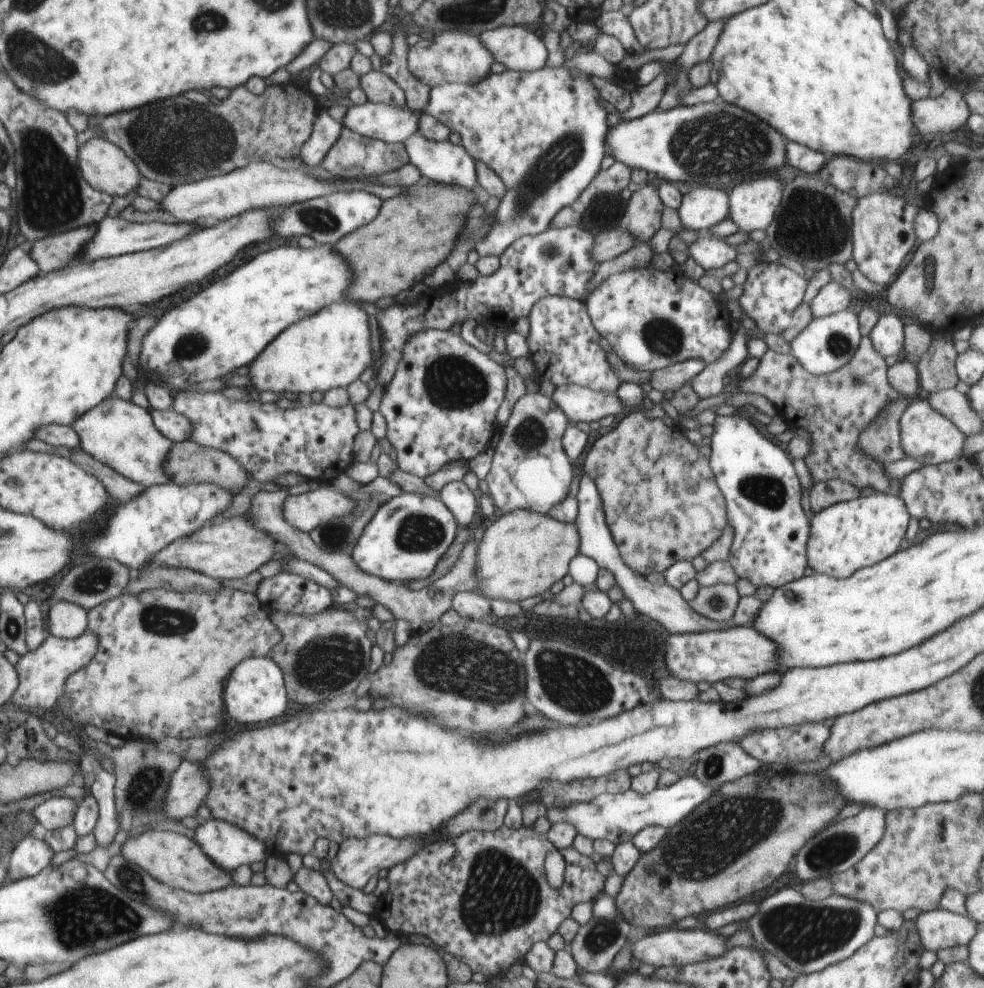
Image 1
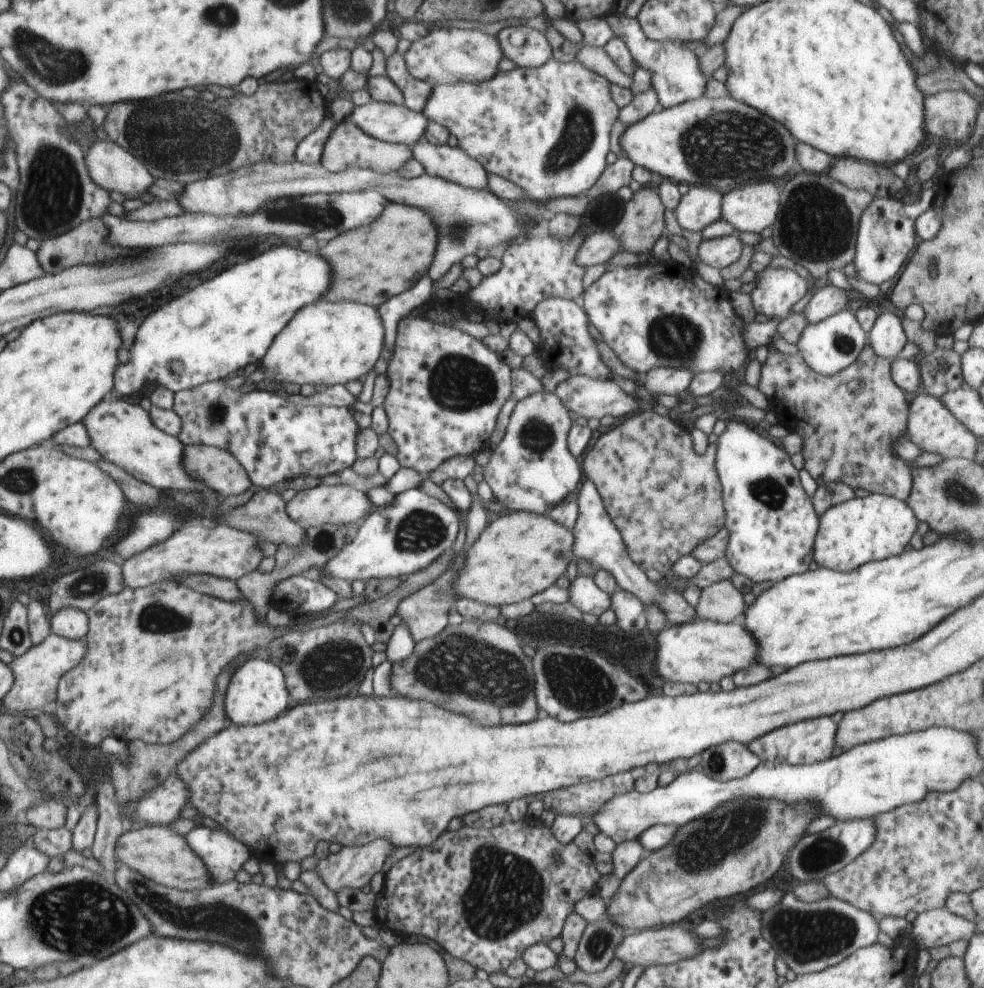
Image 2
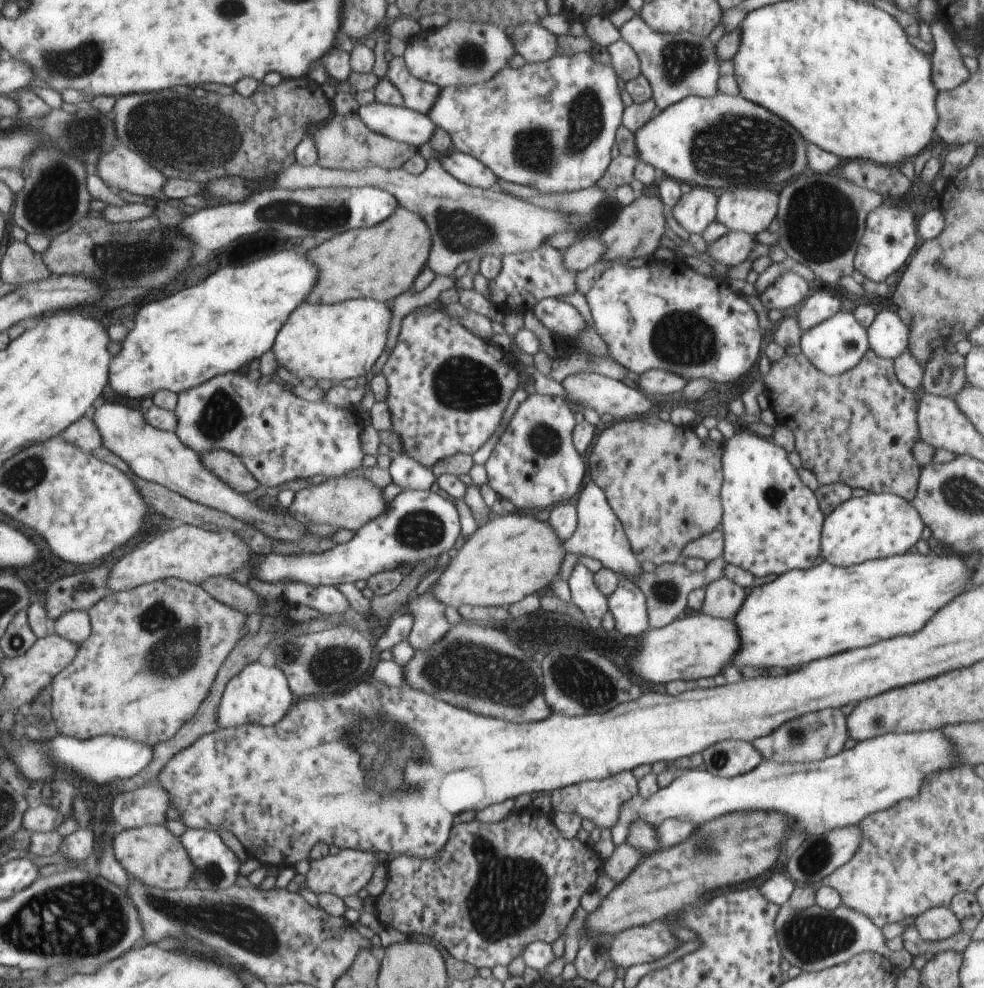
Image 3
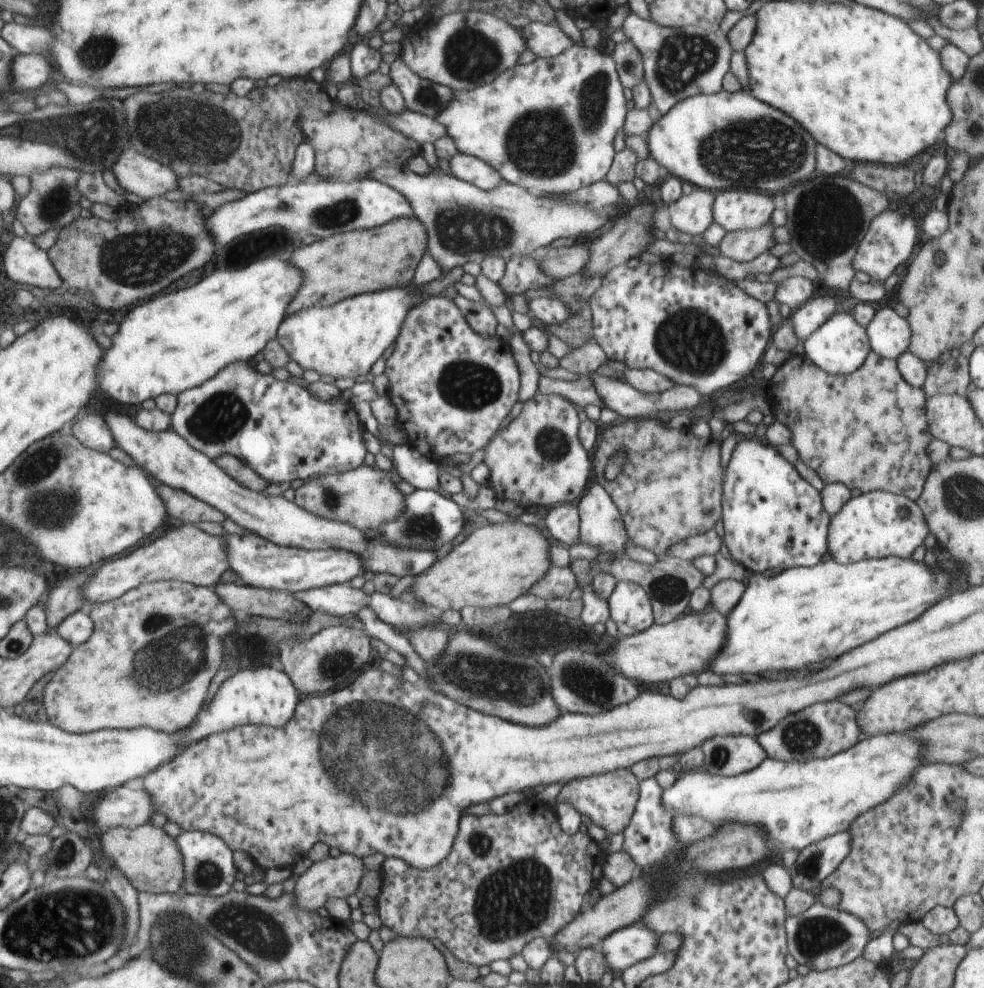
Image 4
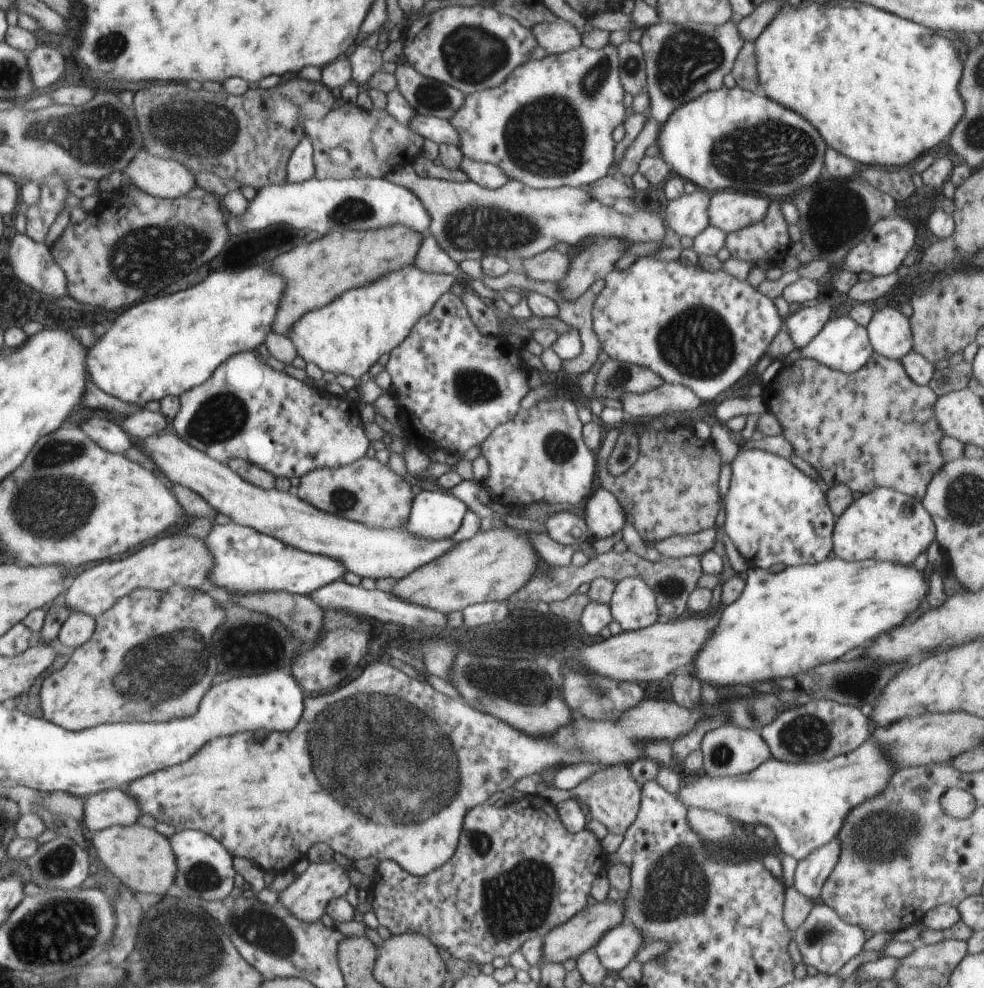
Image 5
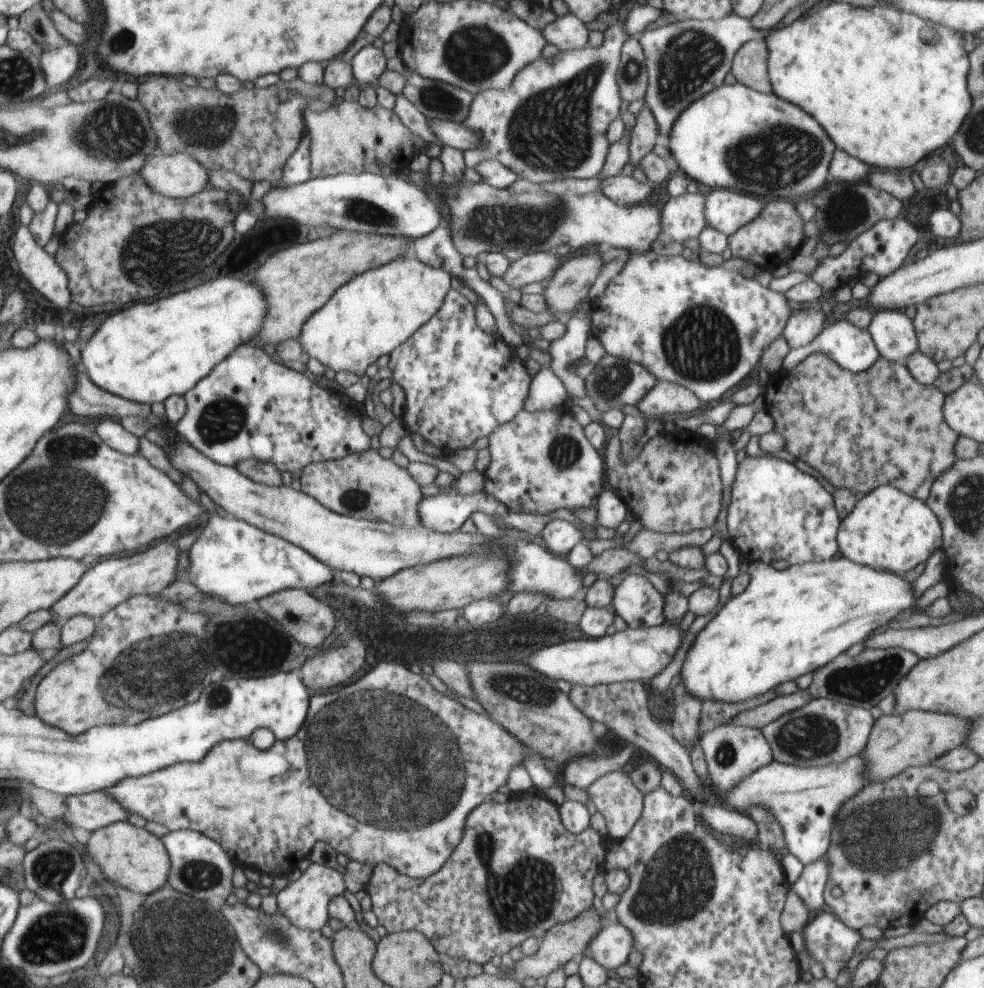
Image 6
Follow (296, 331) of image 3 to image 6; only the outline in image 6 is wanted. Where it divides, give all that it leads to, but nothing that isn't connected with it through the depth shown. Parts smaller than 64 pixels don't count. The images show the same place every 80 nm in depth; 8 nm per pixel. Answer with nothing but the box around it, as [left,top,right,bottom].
[298,257,452,378]

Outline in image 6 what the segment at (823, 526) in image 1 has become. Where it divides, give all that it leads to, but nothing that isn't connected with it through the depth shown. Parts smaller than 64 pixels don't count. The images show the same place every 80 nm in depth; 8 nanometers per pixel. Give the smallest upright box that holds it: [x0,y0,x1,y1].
[837,484,942,576]

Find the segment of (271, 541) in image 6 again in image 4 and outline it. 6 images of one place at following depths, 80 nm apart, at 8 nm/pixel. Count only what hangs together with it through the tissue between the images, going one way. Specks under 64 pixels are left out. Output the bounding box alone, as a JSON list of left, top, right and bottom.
[222,533,365,594]

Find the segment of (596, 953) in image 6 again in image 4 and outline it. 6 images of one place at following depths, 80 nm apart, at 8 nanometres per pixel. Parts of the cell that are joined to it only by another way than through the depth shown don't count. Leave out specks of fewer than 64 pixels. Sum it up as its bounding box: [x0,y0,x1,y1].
[600,922,661,970]

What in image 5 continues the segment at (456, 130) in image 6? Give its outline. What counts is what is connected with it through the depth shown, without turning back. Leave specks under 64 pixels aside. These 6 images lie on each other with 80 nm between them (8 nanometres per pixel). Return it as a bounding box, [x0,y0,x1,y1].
[409,113,459,146]

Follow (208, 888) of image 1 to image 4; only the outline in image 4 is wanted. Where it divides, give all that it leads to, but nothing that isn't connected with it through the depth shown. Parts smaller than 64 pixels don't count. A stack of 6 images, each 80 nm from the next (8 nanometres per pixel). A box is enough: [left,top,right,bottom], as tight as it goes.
[102,823,185,893]

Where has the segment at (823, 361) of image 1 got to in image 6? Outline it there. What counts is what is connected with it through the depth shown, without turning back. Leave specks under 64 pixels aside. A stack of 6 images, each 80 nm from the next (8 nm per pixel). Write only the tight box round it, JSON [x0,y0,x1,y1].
[782,319,880,372]

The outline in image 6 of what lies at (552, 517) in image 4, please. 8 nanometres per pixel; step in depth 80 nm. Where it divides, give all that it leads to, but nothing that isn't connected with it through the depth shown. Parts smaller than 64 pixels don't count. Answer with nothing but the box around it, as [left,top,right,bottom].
[540,519,582,556]

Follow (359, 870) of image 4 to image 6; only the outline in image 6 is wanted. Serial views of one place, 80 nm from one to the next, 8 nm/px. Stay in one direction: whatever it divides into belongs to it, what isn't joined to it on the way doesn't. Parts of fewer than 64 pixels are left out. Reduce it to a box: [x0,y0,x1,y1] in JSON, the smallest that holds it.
[277,863,345,930]

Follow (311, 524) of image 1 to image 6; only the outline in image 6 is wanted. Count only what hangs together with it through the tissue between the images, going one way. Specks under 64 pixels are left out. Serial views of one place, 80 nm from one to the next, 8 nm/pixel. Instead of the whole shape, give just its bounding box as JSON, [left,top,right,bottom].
[301,449,423,527]

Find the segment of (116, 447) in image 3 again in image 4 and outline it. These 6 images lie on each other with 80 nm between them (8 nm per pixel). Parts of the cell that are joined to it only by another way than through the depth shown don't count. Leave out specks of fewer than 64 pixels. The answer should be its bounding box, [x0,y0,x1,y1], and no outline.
[103,411,436,577]

